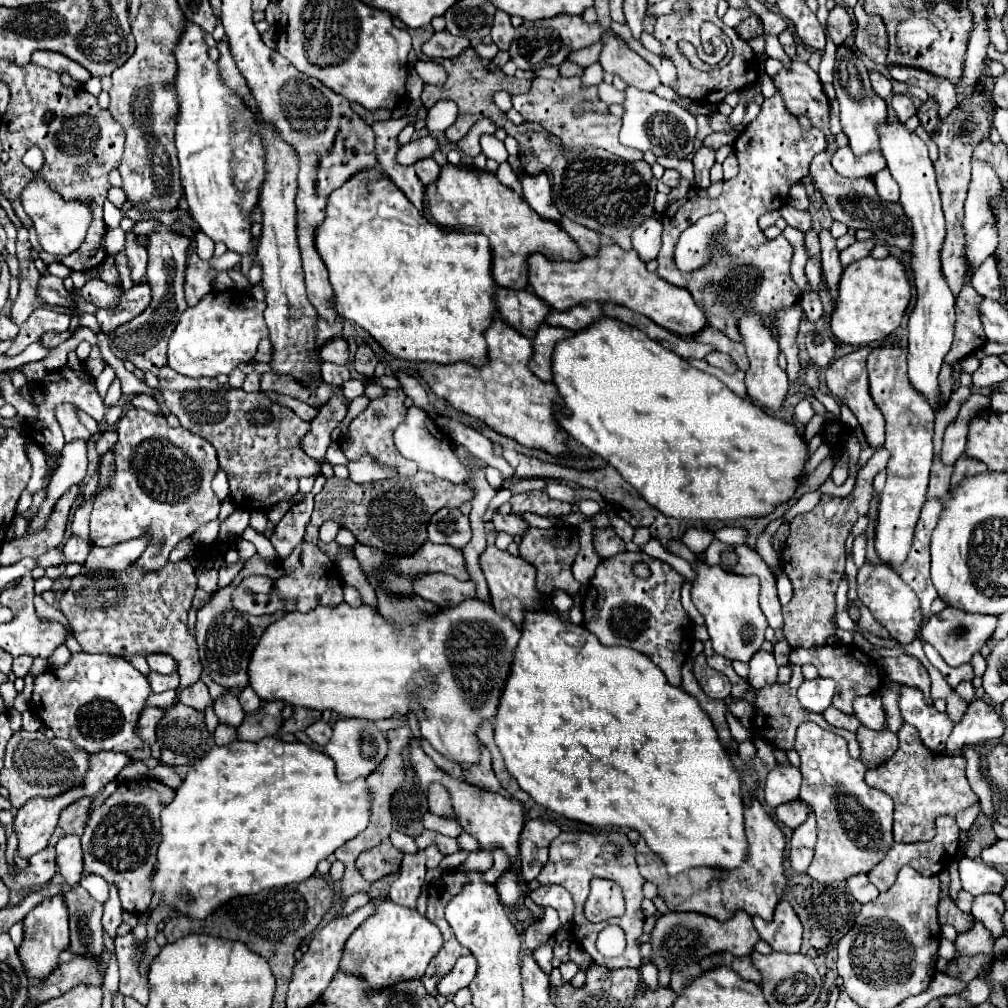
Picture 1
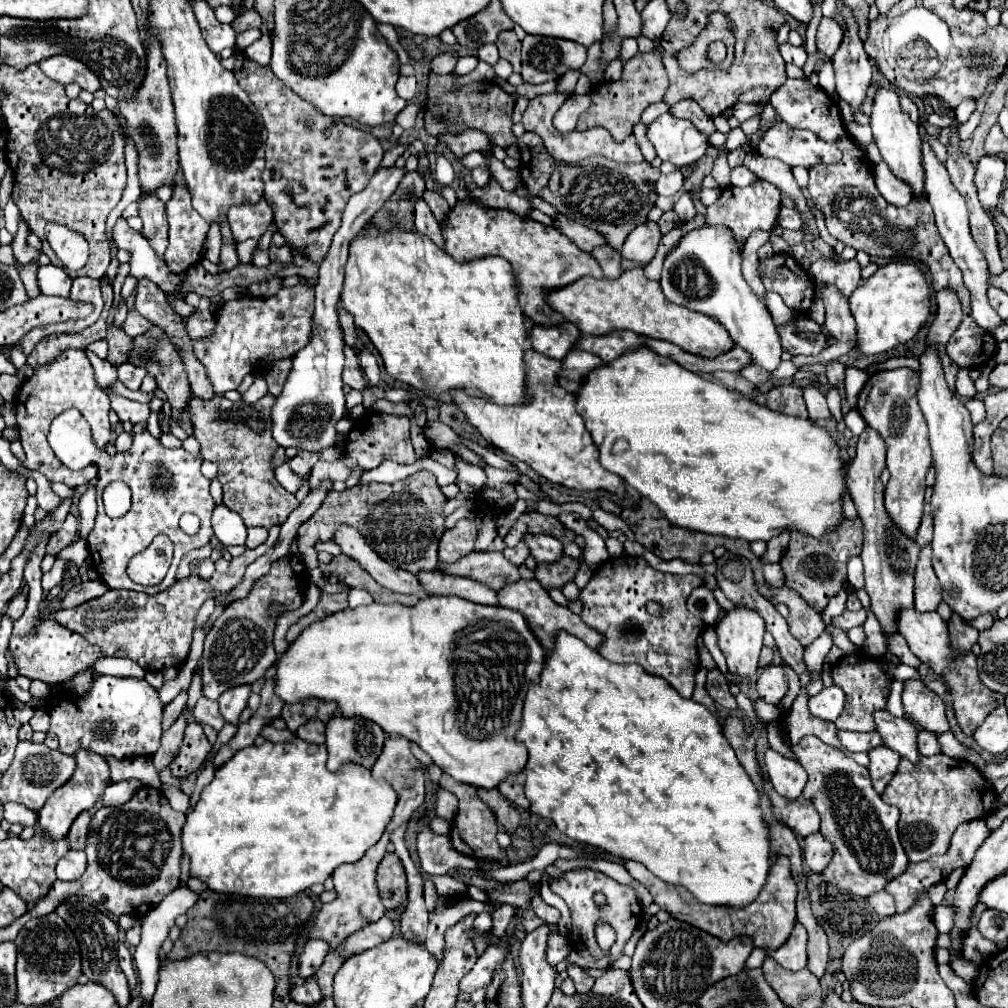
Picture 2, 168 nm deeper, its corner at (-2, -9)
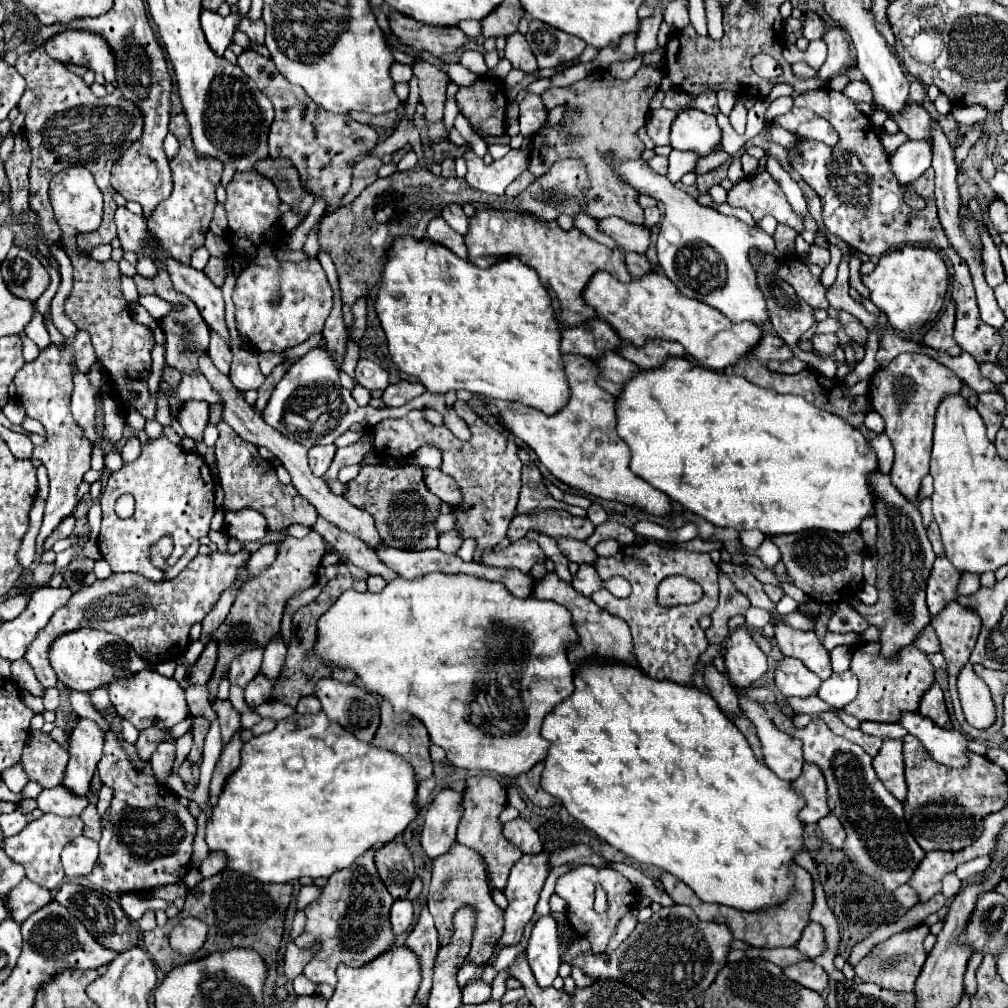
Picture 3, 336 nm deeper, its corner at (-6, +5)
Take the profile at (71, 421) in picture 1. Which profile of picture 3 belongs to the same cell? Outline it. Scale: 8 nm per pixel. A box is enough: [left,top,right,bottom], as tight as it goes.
[98,437,216,581]

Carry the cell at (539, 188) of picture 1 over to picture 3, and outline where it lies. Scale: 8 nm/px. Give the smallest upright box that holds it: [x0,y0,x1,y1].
[598,217,650,255]

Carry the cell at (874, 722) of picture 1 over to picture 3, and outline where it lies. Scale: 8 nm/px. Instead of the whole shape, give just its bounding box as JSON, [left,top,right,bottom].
[900,713,970,769]

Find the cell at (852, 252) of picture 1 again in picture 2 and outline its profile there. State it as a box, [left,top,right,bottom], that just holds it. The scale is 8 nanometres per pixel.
[808,259,860,297]

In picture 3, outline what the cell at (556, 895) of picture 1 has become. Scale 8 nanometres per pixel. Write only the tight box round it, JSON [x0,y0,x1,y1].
[528,917,560,987]

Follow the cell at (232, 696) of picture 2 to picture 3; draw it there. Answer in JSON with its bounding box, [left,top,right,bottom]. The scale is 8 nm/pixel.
[228,647,264,687]

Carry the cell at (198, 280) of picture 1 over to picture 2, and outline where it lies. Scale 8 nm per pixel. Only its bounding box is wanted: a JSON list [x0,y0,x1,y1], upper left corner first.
[186,297,214,339]

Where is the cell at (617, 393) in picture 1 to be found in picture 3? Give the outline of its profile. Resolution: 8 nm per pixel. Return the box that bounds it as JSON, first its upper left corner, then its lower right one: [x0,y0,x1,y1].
[616,359,878,535]

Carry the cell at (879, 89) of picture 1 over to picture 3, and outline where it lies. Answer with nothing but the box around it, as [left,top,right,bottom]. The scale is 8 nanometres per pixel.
[842,81,872,103]

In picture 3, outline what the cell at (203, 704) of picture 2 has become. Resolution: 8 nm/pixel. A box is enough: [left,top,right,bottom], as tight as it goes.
[212,701,242,745]

